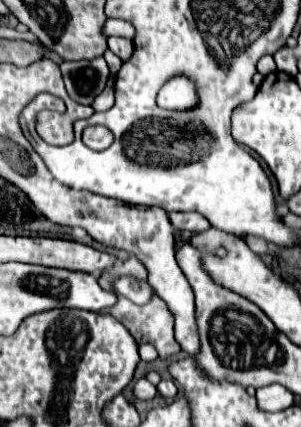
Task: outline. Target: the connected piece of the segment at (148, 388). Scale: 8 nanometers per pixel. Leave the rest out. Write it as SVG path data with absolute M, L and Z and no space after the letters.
M148 379L136 381L136 385L132 387L132 391L134 391L134 395L136 395L138 399L142 399L142 401L150 401L150 399L154 399L154 395L156 395L156 387L154 387L152 383L148 383Z

